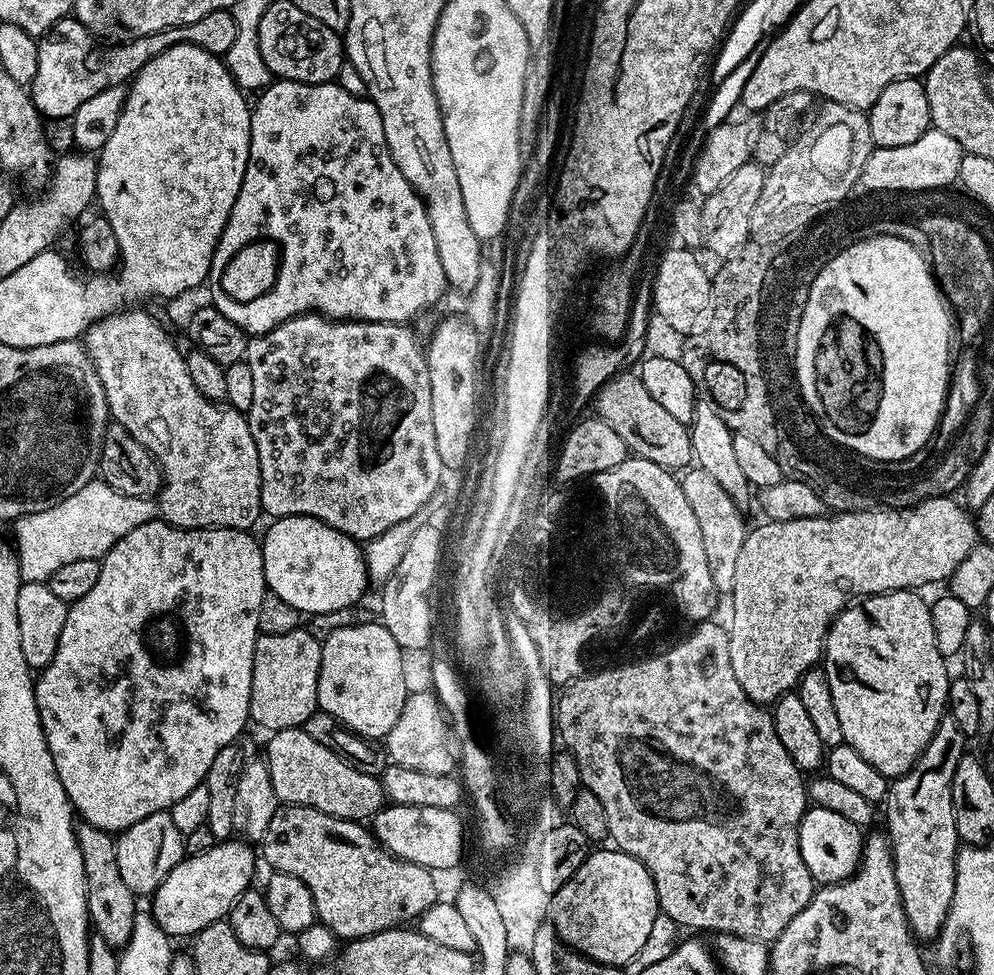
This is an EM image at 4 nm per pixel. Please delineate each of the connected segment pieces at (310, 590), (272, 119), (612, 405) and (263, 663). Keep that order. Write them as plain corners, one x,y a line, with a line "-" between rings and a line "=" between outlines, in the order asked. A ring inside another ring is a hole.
281,516
271,521
268,533
262,536
264,550
264,582
267,591
290,602
302,614
308,612
340,612
356,604
370,588
368,567
364,561
363,547
345,532
339,532
318,518
309,516
=
277,79
276,84
272,84
260,96
260,101
255,101
252,108
252,125
250,126
250,154
246,162
246,174
242,178
242,186
238,190
238,198
234,202
234,206
230,210
230,218
226,222
226,226
222,230
222,238
218,242
218,246
214,250
214,258
212,265
208,271
208,279
206,288
212,291
211,307
222,310
222,314
226,314
226,318
230,318
230,322
234,322
243,332
248,333
249,337
261,336
270,330
274,330
278,326
282,326
282,322
293,320
296,316
305,314
319,314
327,316
330,320
369,320
370,322
382,322
383,324
403,324
407,325
408,320
415,318
419,312
424,312
427,308
432,308
444,296
444,291
449,291
450,285
446,278
446,270
442,270
442,258
438,258
438,242
434,242
434,226
430,226
430,218
428,217
428,207
425,206
422,197
416,193
414,186
410,186
410,182
406,182
406,178
402,174
402,170
398,170
398,166
394,162
394,158
388,149
386,142
386,134
382,130
382,118
378,114
376,105
371,99
355,96
350,94
346,89
340,87
339,83
329,82
327,84
303,84
302,82
294,82
293,80
-
260,256
280,256
280,265
276,268
276,277
272,280
269,288
264,288
260,292
=
621,370
610,377
594,397
595,415
614,426
633,457
648,459
669,470
684,470
693,463
689,425
678,422
642,386
642,378
632,370
=
301,626
290,634
260,634
254,646
250,706
253,725
268,728
269,733
287,728
303,728
306,718
318,710
318,674
322,666
321,637

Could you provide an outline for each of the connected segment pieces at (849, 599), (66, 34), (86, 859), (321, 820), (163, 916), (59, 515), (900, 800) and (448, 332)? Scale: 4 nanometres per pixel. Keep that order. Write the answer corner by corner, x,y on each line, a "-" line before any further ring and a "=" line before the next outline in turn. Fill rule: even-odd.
935,496
913,508
878,507
792,521
768,520
753,527
742,542
730,593
732,624
727,625
728,645
738,686
755,704
775,704
779,696
793,691
801,678
821,663
830,626
849,604
883,592
920,590
923,584
947,581
978,542
973,513
957,500
=
231,11
206,14
206,18
198,18
198,22
181,28
167,28
127,42
109,44
97,42
79,20
65,18
45,32
39,41
38,74
34,74
30,85
32,101
41,117
49,121
67,121
78,110
78,106
82,106
82,102
94,98
94,94
102,94
102,90
107,88
127,85
140,68
150,62
150,58
158,58
158,54
170,46
193,44
224,58
230,46
234,46
234,38
238,38
238,26
=
83,822
77,823
76,837
78,850
82,850
82,870
86,874
86,902
88,903
88,919
95,935
103,938
111,948
123,949
130,934
134,930
134,918
138,911
138,897
126,886
122,874
118,871
118,856
116,854
116,836
106,830
98,830
98,826
90,826
=
297,804
277,807
274,818
270,818
270,826
266,826
266,834
258,841
258,852
263,863
265,860
269,864
269,869
294,874
294,878
302,878
302,882
310,886
310,894
314,894
317,921
325,924
344,942
373,936
384,928
419,921
423,912
438,899
436,880
432,877
435,875
429,869
393,856
381,846
371,827
361,821
334,818
330,814
322,814
322,810
=
236,838
217,842
210,850
206,850
206,854
185,855
152,893
152,917
170,938
195,937
206,926
225,919
237,898
249,891
251,884
248,883
256,872
256,860
258,864
253,845
=
94,479
86,486
82,486
82,490
78,490
78,494
70,494
70,498
58,502
58,506
50,506
38,514
26,514
15,521
14,547
20,563
21,581
26,584
35,580
47,582
50,574
54,574
54,570
58,570
70,562
78,562
78,558
100,560
118,541
126,538
126,534
130,534
130,530
138,530
138,526
157,519
157,516
158,504
155,499
130,498
105,484
103,479
=
944,715
938,722
938,730
934,730
934,738
922,750
918,762
906,774
895,777
888,785
888,795
883,801
884,816
888,819
886,835
892,844
894,858
894,878
898,878
898,894
902,894
902,906
906,910
908,924
912,935
917,941
935,941
944,930
948,920
948,911
954,898
954,882
956,881
956,854
958,845
958,830
954,826
954,769
966,754
966,738
958,722
950,715
=
460,314
446,317
433,330
432,341
426,344
434,438
438,445
438,455
448,470
459,469
470,455
468,447
476,432
475,384
478,365
481,363
480,350
482,343
478,340
474,326

